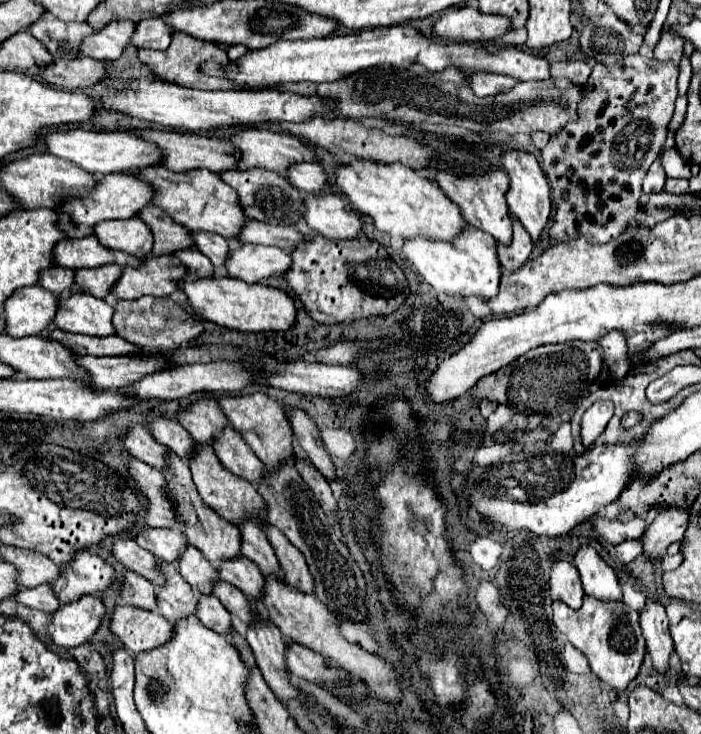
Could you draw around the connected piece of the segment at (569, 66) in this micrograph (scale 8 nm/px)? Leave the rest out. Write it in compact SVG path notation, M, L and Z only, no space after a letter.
M586 61L554 62L550 66L550 76L570 78L570 82L576 82L576 86L582 86L590 76L590 65Z

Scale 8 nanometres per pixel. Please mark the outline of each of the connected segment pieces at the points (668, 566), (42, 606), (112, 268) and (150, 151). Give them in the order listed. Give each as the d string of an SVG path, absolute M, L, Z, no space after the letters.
M674 554L674 556L664 556L664 558L660 558L660 568L664 570L664 572L670 572L670 570L674 570L674 568L678 568L682 564L682 554Z
M36 586L36 588L18 590L14 600L28 606L28 608L36 608L36 610L42 610L48 614L52 614L60 606L60 602L54 598L50 586Z
M118 264L98 266L94 270L90 270L90 268L74 270L74 286L76 286L76 290L88 292L96 298L104 298L120 274L122 274L122 268Z
M64 130L64 132L48 132L44 136L46 150L62 160L74 162L76 166L82 166L82 170L92 172L92 174L112 174L112 172L122 172L128 168L142 168L150 164L160 164L160 150L136 138L132 132L92 132L92 130Z

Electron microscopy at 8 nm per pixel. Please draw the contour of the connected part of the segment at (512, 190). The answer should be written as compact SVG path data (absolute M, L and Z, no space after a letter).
M506 150L506 152L502 152L502 166L506 168L506 172L510 176L510 188L506 192L508 208L522 222L522 226L530 232L532 240L536 242L538 234L548 224L550 210L552 210L548 180L544 176L544 172L542 172L536 156L528 154L528 152L522 152L522 150Z

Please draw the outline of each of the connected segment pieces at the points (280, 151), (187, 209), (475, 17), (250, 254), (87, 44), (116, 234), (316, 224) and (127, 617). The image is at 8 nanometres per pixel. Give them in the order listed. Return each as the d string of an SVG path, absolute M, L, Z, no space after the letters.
M242 128L230 142L240 152L236 170L264 168L282 174L292 162L316 162L314 152L306 144L282 132Z
M150 166L150 170L138 170L138 174L130 174L142 178L142 182L150 182L154 186L154 206L164 210L174 218L174 222L190 228L190 230L206 230L220 234L224 238L234 238L244 224L246 216L238 204L238 194L234 188L224 184L218 174L210 170L186 170L186 172L170 172L164 166Z
M452 8L432 26L432 34L448 42L484 42L494 40L510 30L510 20L504 16L480 14L476 8Z
M244 244L238 250L230 250L224 262L224 272L230 278L256 284L270 276L280 276L290 268L290 254L276 246Z
M108 22L104 28L86 36L80 46L80 54L94 60L116 60L134 32L134 22Z
M140 218L98 222L98 226L94 226L94 236L102 246L134 254L140 260L152 252L152 232Z
M308 194L308 196L304 196L304 206L306 206L306 210L304 210L302 218L306 220L306 224L308 224L308 228L312 232L322 234L322 236L326 236L330 240L356 238L360 234L362 222L360 222L358 214L354 210L350 210L350 204L348 204L346 198L342 198L338 194L320 194L320 196Z
M116 604L110 618L110 632L122 640L132 654L156 648L172 636L172 624L154 610L142 610L128 604Z

